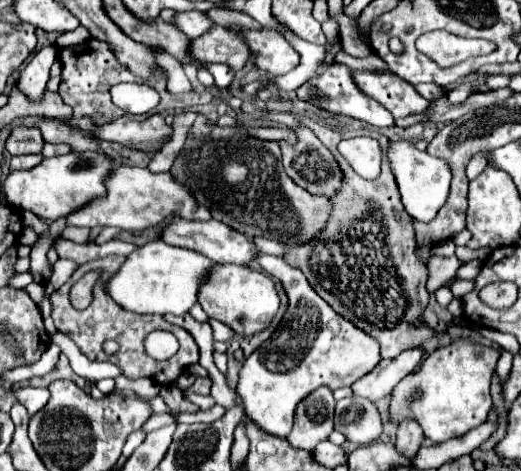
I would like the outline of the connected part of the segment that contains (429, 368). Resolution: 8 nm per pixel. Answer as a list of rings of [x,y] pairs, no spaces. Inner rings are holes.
[[[466,339],[430,351],[420,363],[420,369],[408,373],[390,393],[388,421],[398,425],[404,419],[414,419],[432,443],[442,443],[476,429],[486,421],[490,411],[490,377],[496,369],[496,361],[498,349],[476,345]],[[414,389],[422,389],[422,397],[416,397]],[[410,395],[412,401],[406,403]]]

